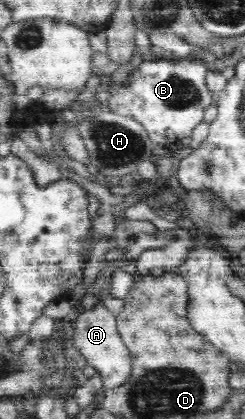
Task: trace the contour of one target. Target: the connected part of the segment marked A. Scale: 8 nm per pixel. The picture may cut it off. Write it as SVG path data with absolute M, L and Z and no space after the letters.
M99 302L92 309L81 310L73 325L74 334L70 344L79 352L79 357L83 357L82 362L92 364L100 372L105 390L124 385L130 377L132 364L130 350L117 330L117 316Z

